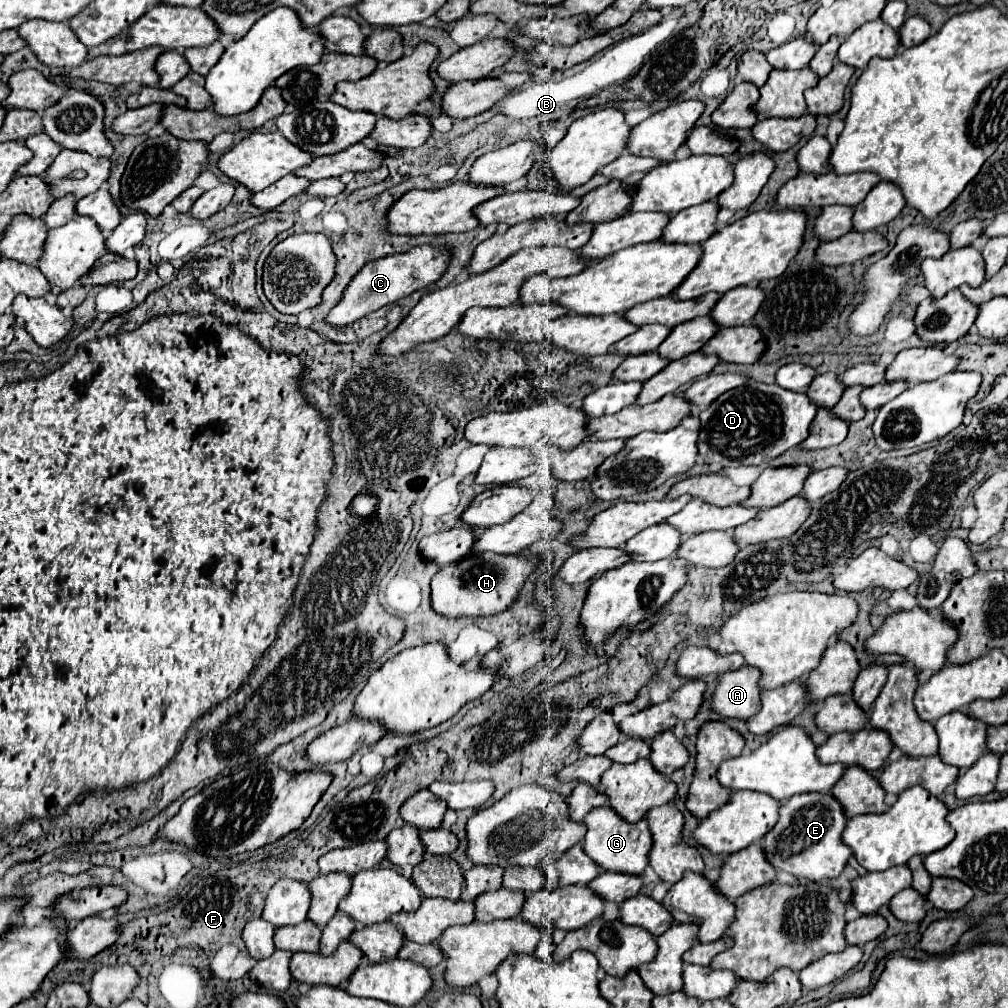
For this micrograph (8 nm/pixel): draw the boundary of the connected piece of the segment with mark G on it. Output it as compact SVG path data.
M596 808L586 818L582 818L582 824L586 826L586 836L582 842L582 850L590 856L590 860L608 872L620 872L620 874L642 874L648 866L648 852L652 846L652 836L648 832L646 818L636 824L624 822L618 814L614 814L612 808Z

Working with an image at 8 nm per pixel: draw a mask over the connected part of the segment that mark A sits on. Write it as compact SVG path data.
M750 666L722 674L714 688L710 710L724 718L748 720L760 710L758 680L760 672Z

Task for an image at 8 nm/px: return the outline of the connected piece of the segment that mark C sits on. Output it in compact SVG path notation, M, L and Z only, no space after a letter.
M416 246L408 252L402 252L402 254L392 254L392 256L386 256L386 258L380 258L380 260L374 260L370 264L366 264L354 278L352 282L348 284L346 292L344 292L344 298L338 306L332 308L332 312L326 316L326 320L334 326L346 326L346 324L352 324L360 318L364 318L366 314L386 306L386 304L392 304L432 282L436 282L442 272L446 270L448 266L448 250L444 248L432 248L432 246Z

